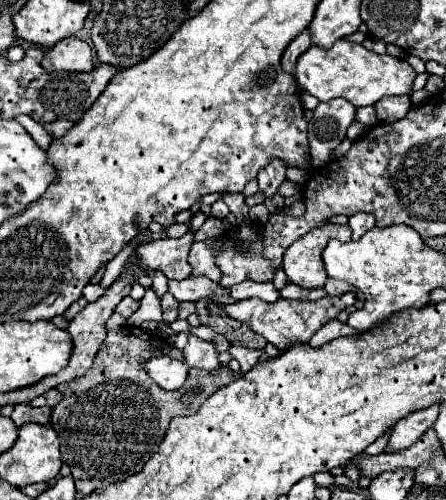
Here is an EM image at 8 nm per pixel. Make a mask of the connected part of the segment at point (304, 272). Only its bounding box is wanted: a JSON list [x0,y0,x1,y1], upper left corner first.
[283,224,351,288]

